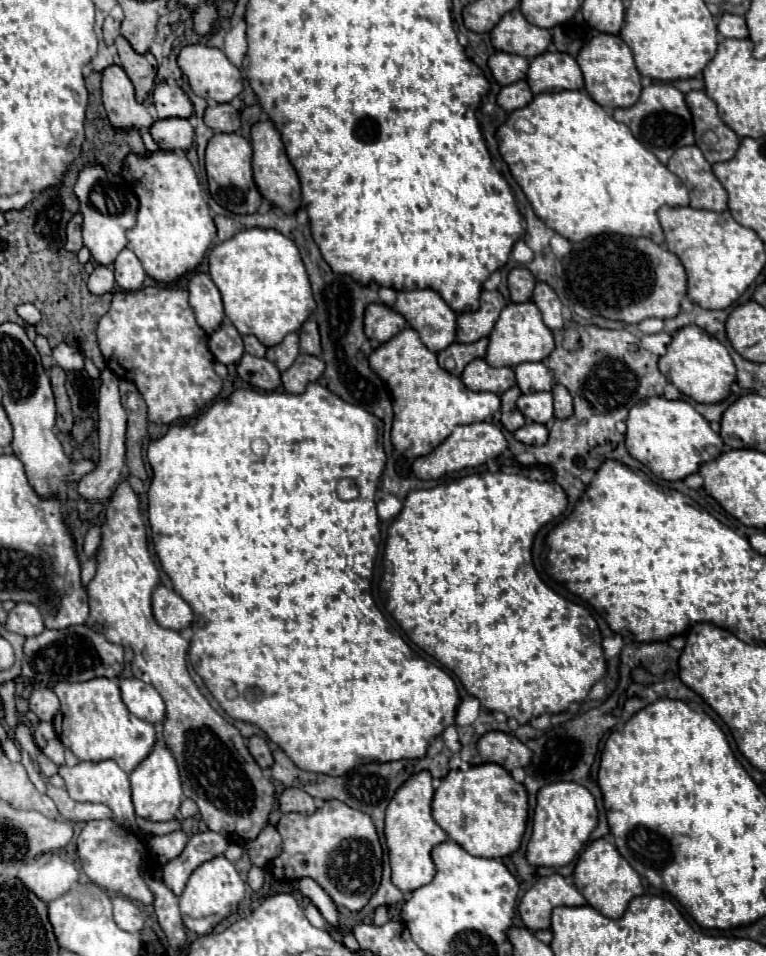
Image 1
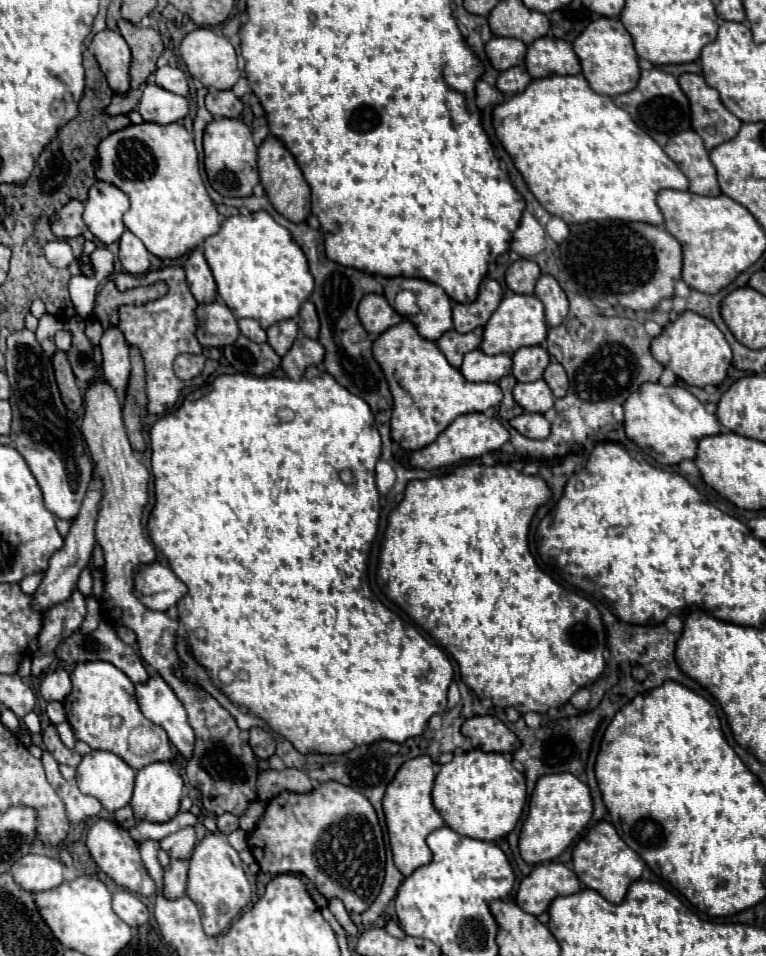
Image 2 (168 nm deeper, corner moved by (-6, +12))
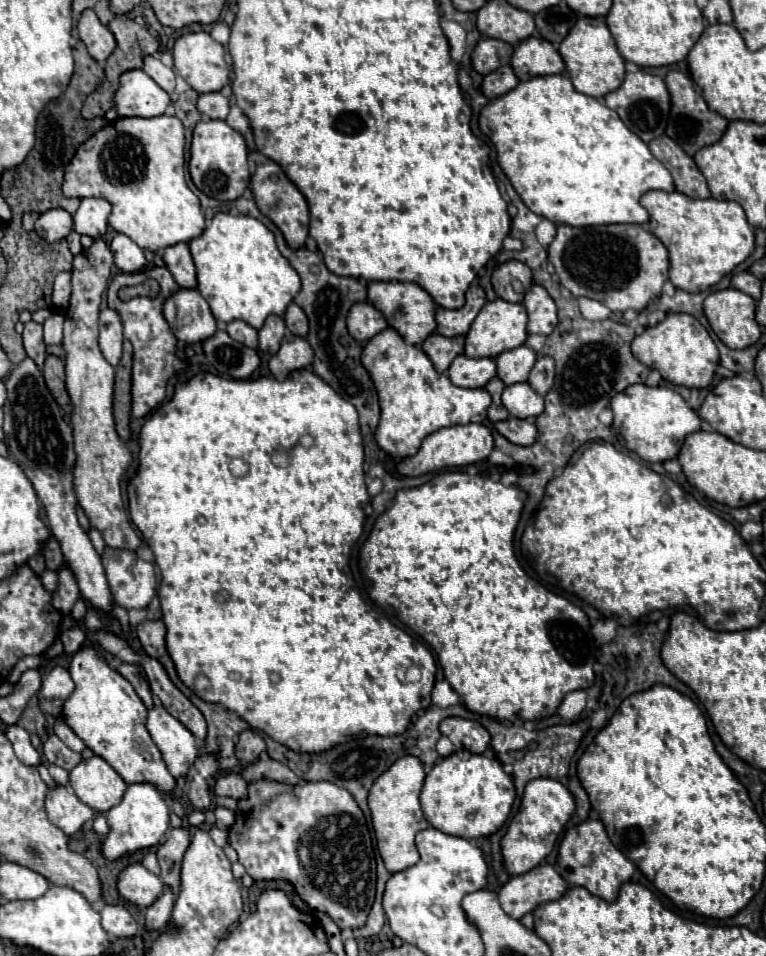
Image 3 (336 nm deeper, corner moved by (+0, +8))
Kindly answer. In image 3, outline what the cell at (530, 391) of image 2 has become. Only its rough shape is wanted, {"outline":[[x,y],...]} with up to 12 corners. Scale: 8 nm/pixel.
{"outline":[[529,383],[507,385],[503,405],[517,419],[537,417],[543,397]]}

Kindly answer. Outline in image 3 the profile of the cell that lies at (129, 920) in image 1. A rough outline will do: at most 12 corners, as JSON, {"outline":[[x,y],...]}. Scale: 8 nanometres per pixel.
{"outline":[[123,905],[101,909],[103,929],[115,937],[137,935],[137,921]]}

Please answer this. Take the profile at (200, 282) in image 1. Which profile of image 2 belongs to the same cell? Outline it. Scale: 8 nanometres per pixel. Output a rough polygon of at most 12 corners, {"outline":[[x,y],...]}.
{"outline":[[201,249],[185,261],[187,283],[197,303],[217,297],[215,279]]}

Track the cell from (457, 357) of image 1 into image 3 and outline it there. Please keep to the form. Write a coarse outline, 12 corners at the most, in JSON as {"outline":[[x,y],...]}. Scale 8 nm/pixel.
{"outline":[[433,333],[423,343],[437,373],[463,353],[463,335]]}

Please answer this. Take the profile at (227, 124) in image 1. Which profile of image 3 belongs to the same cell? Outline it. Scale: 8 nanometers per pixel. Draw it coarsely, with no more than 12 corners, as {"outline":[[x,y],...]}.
{"outline":[[221,93],[199,95],[197,109],[207,119],[225,119],[229,101]]}

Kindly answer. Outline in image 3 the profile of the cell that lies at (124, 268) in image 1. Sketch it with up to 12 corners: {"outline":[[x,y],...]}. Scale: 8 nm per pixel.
{"outline":[[115,235],[109,247],[123,273],[145,267],[143,249],[127,235]]}

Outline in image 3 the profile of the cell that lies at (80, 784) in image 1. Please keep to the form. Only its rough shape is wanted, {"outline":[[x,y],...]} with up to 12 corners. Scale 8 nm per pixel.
{"outline":[[97,755],[71,771],[75,795],[99,813],[119,805],[121,775]]}

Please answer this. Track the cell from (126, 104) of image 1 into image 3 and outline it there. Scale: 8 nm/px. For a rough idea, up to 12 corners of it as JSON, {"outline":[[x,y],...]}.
{"outline":[[93,11],[77,23],[81,41],[97,63],[117,47],[113,33]]}

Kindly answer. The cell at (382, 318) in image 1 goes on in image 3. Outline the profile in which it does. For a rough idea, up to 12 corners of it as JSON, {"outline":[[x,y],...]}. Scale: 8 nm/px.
{"outline":[[355,303],[347,315],[353,339],[369,341],[387,327],[371,303]]}

